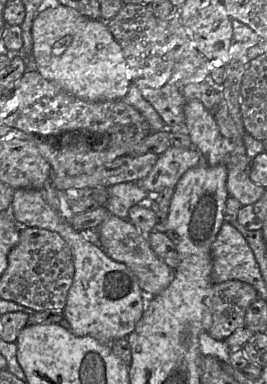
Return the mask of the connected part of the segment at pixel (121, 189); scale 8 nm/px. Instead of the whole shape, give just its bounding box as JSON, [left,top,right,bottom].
[104,182,150,219]

